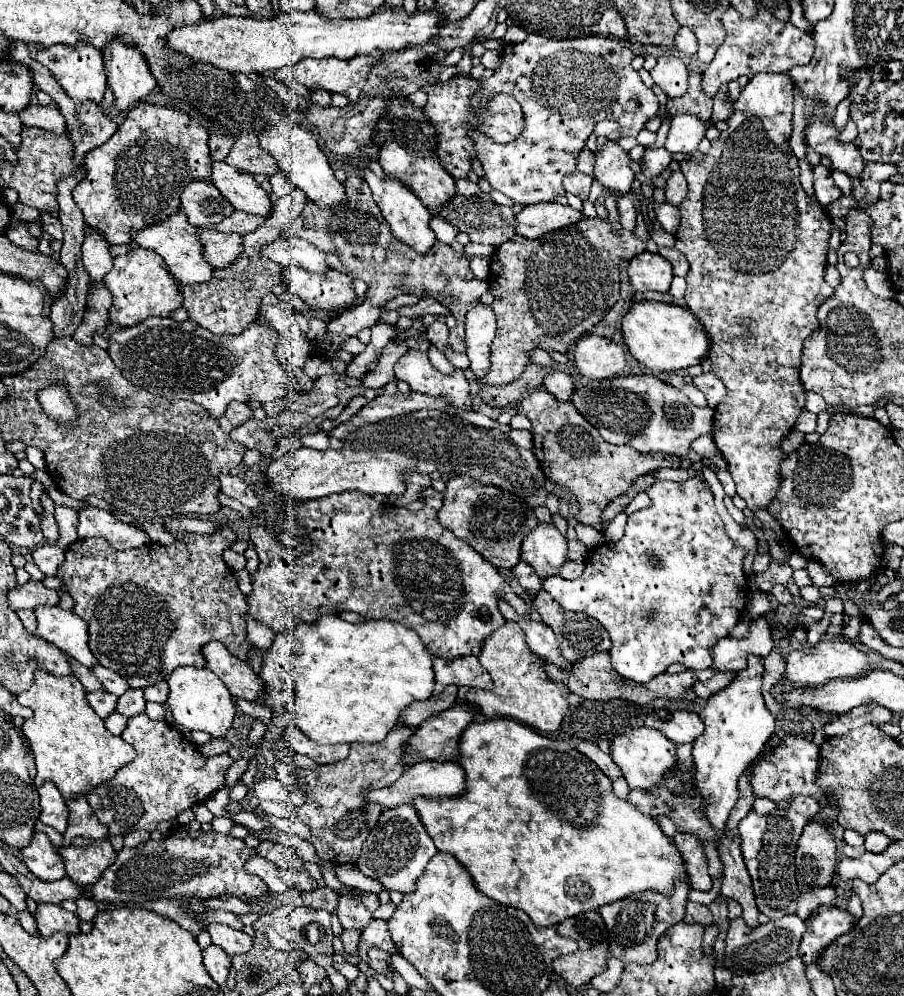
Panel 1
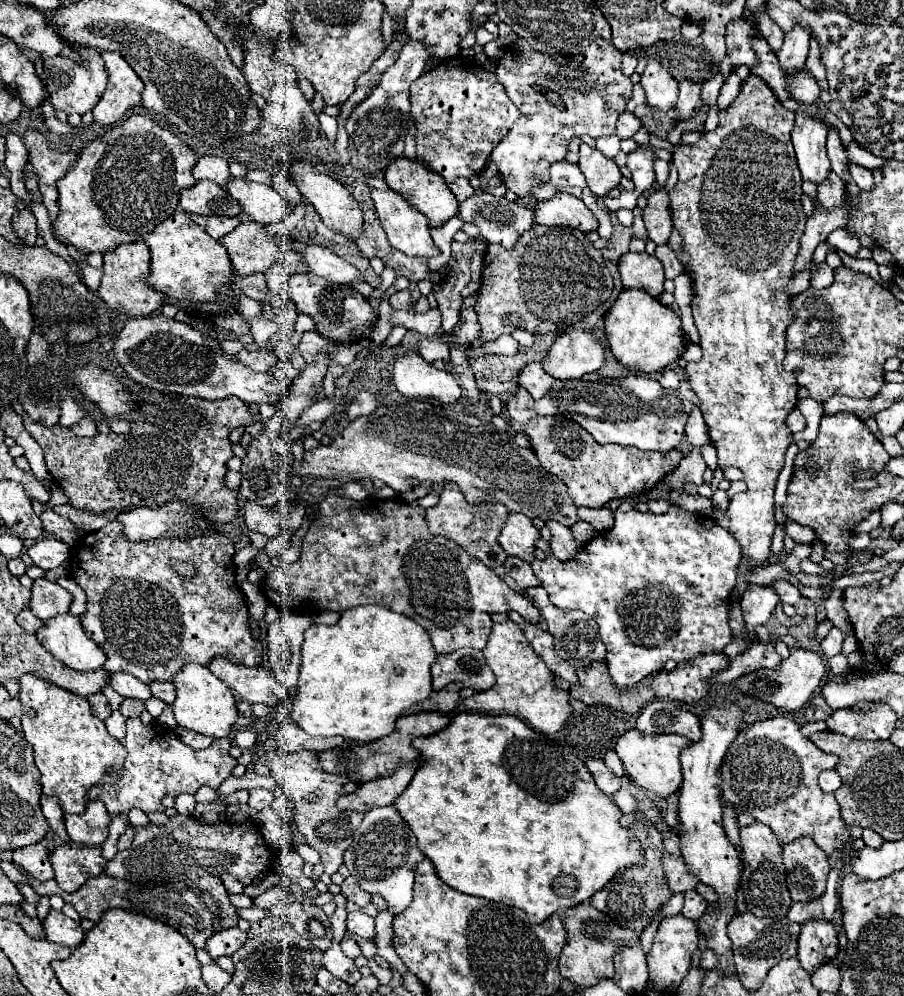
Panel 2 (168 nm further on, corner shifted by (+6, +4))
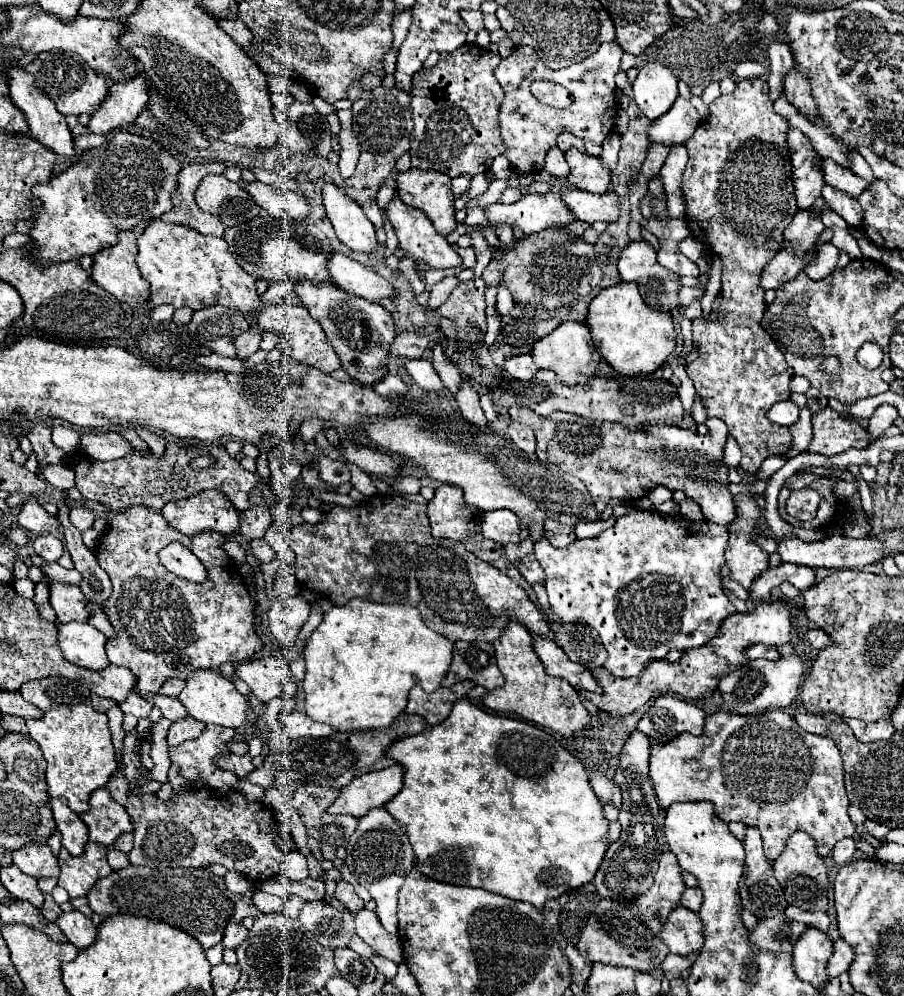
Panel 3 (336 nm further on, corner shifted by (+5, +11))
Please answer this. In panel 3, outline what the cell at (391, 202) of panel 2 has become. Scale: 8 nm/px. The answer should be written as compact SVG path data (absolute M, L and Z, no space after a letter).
M397 196L389 202L389 206L385 208L387 218L391 220L395 234L399 238L399 248L405 250L407 254L413 256L413 260L427 264L429 268L455 268L461 266L461 256L451 248L451 244L445 240L445 236L441 236L433 224L429 222L429 218L421 212L421 210L413 210L409 206L405 206Z

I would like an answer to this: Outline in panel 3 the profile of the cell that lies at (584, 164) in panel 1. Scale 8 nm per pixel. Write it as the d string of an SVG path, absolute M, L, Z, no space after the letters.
M562 132L558 136L557 146L561 150L568 150L571 147L575 147L577 150L583 150L583 153L586 152L583 140L579 140L579 138L569 132Z

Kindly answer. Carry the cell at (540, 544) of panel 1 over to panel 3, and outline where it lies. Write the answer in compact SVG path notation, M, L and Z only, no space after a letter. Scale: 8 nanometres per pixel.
M511 510L485 512L481 518L481 534L501 546L507 542L521 542L519 532L519 518Z

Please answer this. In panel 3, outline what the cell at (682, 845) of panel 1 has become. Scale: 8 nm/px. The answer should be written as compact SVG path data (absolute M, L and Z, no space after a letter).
M663 852L659 858L659 870L655 872L655 882L641 898L631 902L603 898L599 902L593 916L587 920L587 926L583 928L581 940L577 944L579 954L589 958L591 962L629 966L643 972L661 966L661 962L669 954L669 948L661 942L659 932L669 912L679 904L683 890L685 890L685 884L683 884L681 868L677 864L675 854Z

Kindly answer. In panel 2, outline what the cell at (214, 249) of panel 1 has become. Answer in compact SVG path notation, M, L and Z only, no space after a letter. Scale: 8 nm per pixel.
M244 221L240 223L232 233L228 233L226 237L218 239L218 243L222 243L230 255L230 261L232 261L232 269L240 275L250 275L250 273L266 273L270 267L274 265L284 265L288 271L296 271L298 265L302 263L300 261L300 255L294 247L286 245L284 239L280 235L272 237L266 233L264 225L256 223L256 221Z

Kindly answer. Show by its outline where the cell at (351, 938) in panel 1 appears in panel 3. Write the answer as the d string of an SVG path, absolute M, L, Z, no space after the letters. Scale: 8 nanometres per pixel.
M355 936L355 938L349 942L349 948L351 948L355 954L359 954L359 958L373 958L373 956L375 956L375 952L373 952L359 936Z

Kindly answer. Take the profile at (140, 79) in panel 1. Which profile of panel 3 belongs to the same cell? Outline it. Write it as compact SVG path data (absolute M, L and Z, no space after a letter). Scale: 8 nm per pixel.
M135 78L125 84L113 84L107 98L91 116L87 126L89 132L111 134L115 130L127 128L137 120L147 100L147 84L143 78Z

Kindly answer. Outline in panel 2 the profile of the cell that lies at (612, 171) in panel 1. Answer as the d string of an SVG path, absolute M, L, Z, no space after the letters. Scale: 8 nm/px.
M586 143L580 145L580 161L578 167L582 169L586 177L586 185L596 197L606 197L612 189L620 185L622 173L614 159L606 157L596 147L590 147Z

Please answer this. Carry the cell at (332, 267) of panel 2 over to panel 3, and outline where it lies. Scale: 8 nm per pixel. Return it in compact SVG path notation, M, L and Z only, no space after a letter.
M333 254L327 262L327 270L339 288L369 302L379 302L381 298L393 300L397 296L395 288L383 276L375 274L345 254Z

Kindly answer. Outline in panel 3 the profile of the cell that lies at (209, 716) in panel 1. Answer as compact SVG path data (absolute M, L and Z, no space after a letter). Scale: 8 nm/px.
M195 670L187 678L187 686L179 694L179 700L183 702L183 706L187 708L191 718L195 718L199 722L205 722L205 724L219 724L219 726L227 726L227 728L239 728L247 718L247 698L235 690L231 680L223 678L215 670Z

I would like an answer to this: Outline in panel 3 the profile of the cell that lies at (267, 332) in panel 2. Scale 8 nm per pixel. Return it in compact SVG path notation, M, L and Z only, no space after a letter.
M247 330L247 332L243 332L241 336L237 336L237 340L235 340L235 350L237 350L237 354L235 354L235 358L247 358L249 354L253 354L253 352L257 352L259 350L259 342L261 342L261 332L259 330Z

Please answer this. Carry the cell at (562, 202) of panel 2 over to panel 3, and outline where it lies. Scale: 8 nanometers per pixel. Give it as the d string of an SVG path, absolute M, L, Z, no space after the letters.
M575 188L561 192L561 198L581 222L617 222L619 218L619 196L615 192L607 192L601 196Z

